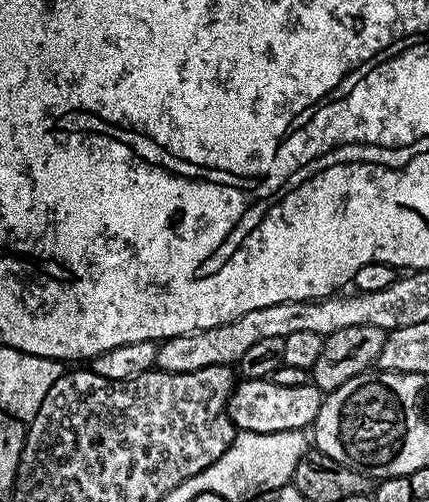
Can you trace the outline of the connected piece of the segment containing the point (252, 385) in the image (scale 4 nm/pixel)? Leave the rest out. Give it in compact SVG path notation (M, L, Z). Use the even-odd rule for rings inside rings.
M241 380L229 395L229 417L234 429L242 432L286 432L305 430L319 414L323 393L313 383L303 386L279 386L268 380Z

